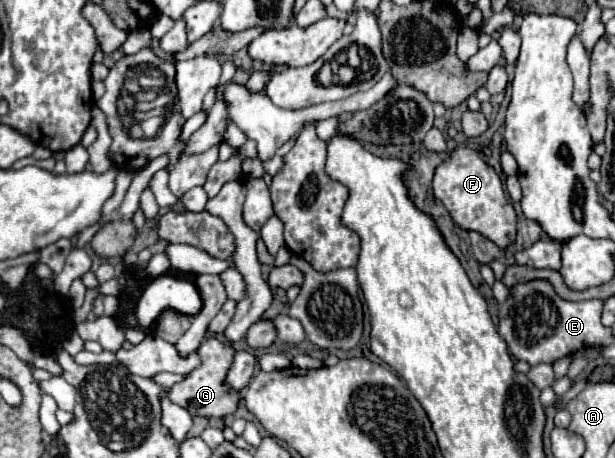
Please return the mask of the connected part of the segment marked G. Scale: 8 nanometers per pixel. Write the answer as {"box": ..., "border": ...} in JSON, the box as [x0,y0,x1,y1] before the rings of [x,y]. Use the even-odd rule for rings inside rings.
{"box":[168,336,238,416],"border":[[[208,336],[206,342],[198,348],[198,354],[202,358],[202,364],[196,370],[192,370],[186,380],[174,384],[168,392],[168,398],[174,404],[190,410],[192,416],[224,416],[226,412],[236,412],[238,392],[224,384],[226,372],[232,364],[232,358],[234,358],[232,346],[228,346],[224,340],[220,340],[216,336]]]}

